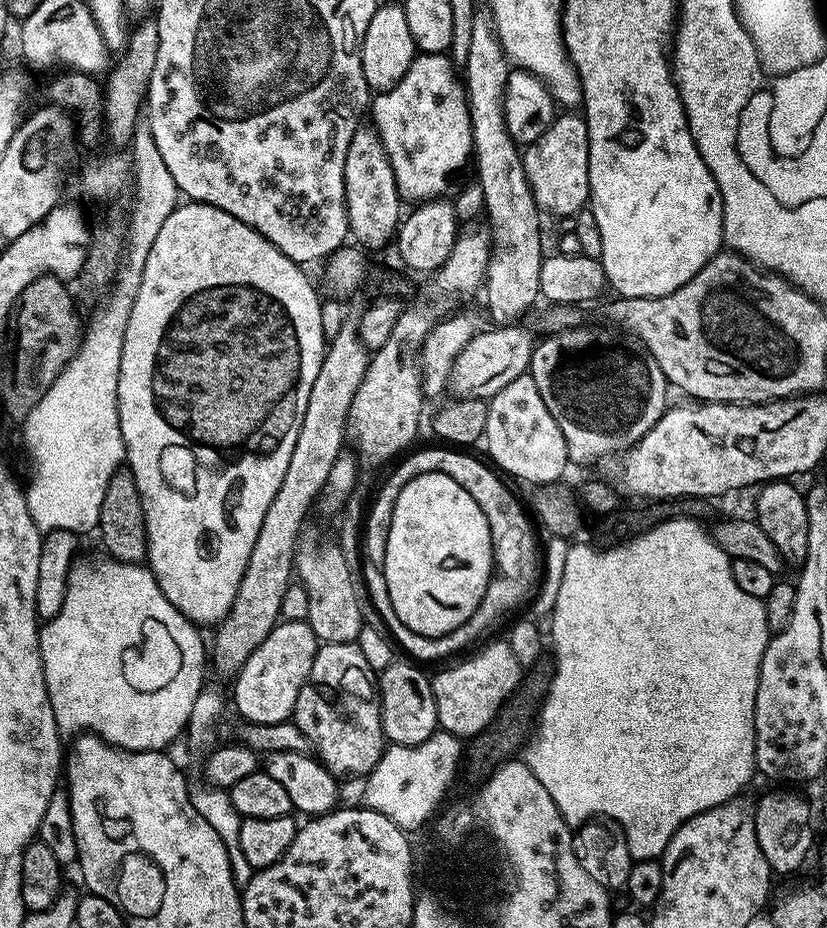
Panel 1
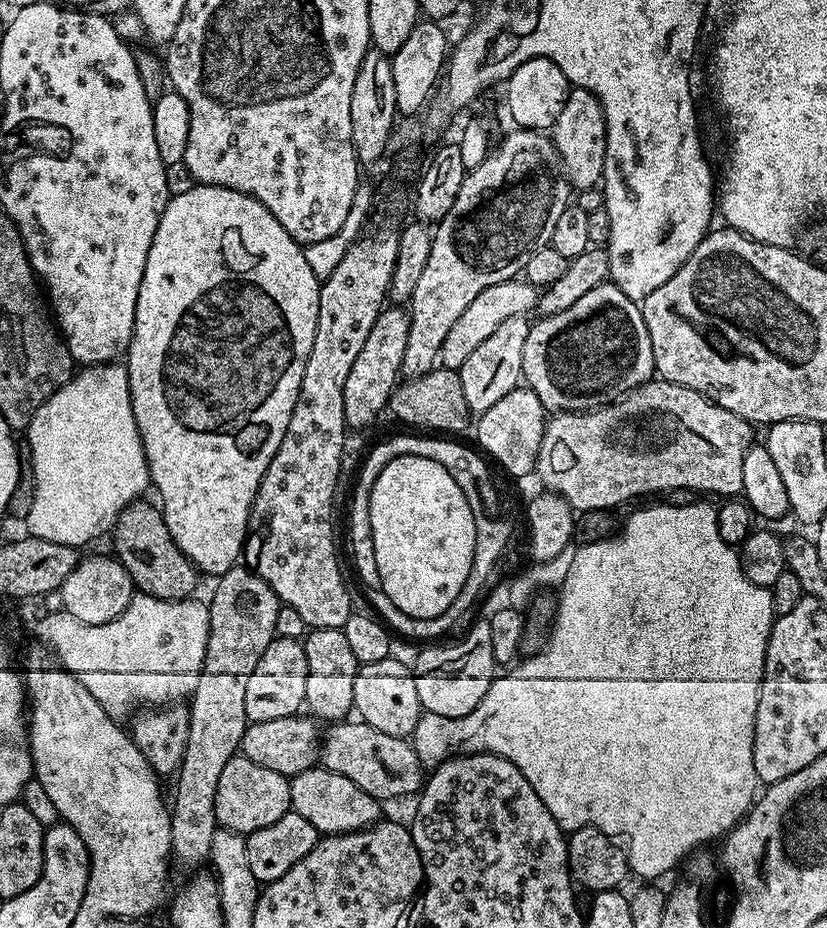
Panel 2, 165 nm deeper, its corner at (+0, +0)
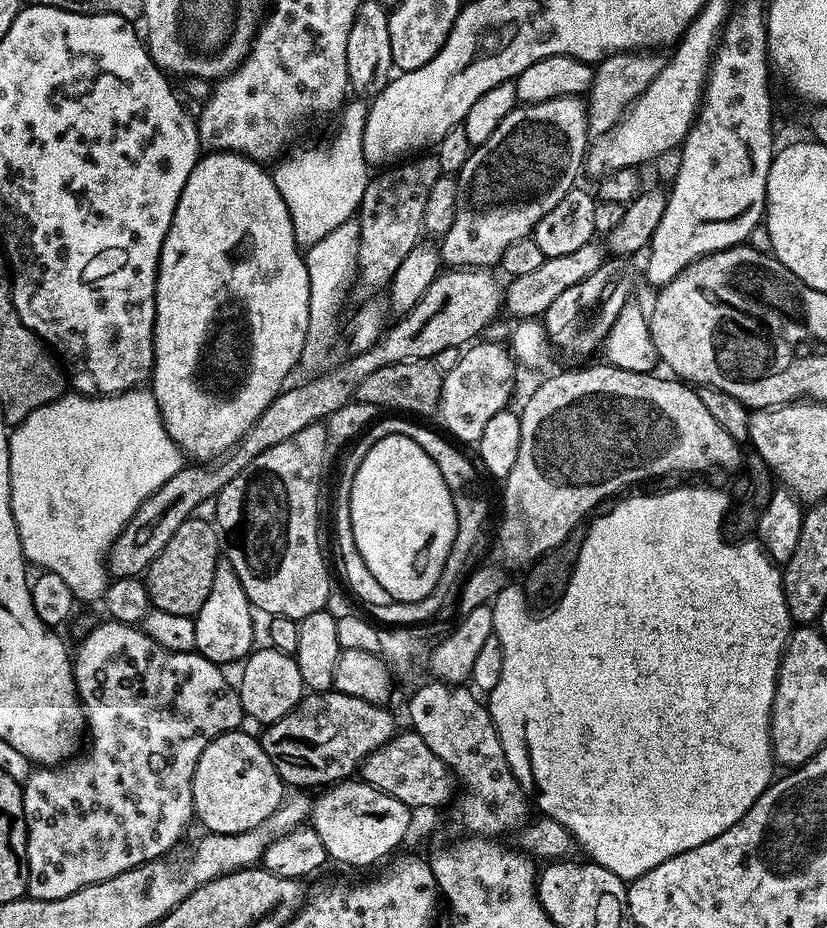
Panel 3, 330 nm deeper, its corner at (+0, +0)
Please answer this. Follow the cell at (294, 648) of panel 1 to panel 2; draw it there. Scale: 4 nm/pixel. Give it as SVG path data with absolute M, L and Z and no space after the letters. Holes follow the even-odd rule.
M277 636L266 646L266 654L258 658L250 683L246 685L246 714L251 722L267 722L271 719L295 716L305 707L306 650L300 640Z

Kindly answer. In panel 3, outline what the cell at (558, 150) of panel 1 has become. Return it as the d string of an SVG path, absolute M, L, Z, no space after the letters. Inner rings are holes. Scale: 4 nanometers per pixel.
M621 50L613 56L604 57L595 65L592 84L586 93L588 130L593 137L607 137L625 112L632 107L636 97L647 90L650 82L654 82L662 64L652 56L655 55L648 50Z

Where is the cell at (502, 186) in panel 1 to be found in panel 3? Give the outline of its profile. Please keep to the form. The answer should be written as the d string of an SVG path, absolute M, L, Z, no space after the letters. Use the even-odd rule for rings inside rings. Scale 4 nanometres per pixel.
M473 343L464 353L469 352L449 372L443 373L438 411L438 419L448 427L447 435L472 445L482 438L486 422L509 407L512 379L518 373L518 365L505 345L503 348L500 344L480 343Z

